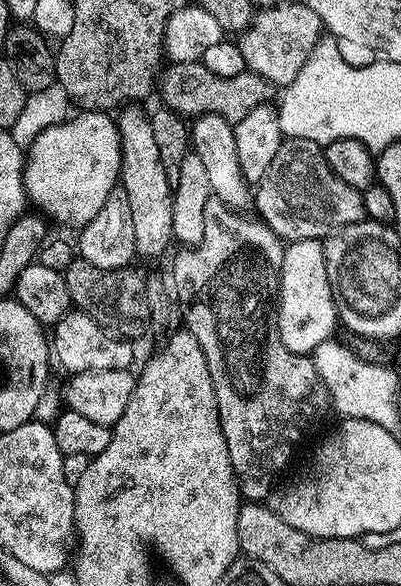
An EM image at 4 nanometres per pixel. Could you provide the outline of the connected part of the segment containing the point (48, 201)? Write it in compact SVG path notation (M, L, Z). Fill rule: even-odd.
M78 112L55 127L47 127L27 149L25 192L28 200L39 205L46 216L53 215L61 225L83 227L99 215L107 195L118 188L121 175L121 136L117 122L109 113Z

